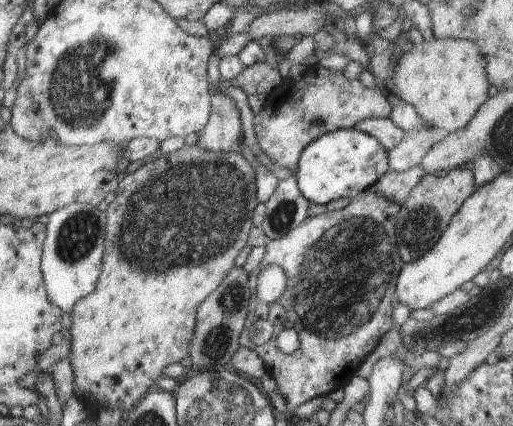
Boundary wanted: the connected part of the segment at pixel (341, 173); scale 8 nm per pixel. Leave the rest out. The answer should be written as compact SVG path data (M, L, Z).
M345 128L318 137L304 149L295 179L307 201L326 205L342 197L356 197L387 174L388 157L384 147L372 135Z

